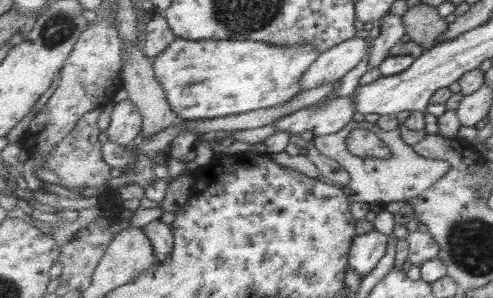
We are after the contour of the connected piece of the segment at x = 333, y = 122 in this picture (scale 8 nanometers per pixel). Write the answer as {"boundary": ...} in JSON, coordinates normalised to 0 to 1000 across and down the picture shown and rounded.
{"boundary":[[[718,322],[684,326],[675,332],[665,352],[651,362],[625,359],[596,383],[578,389],[558,416],[556,423],[566,433],[564,450],[615,450],[615,443],[635,443],[639,456],[659,456],[665,450],[680,450],[696,430],[704,426],[710,413],[716,413],[716,389],[726,369],[720,362],[720,342],[716,342]]]}

